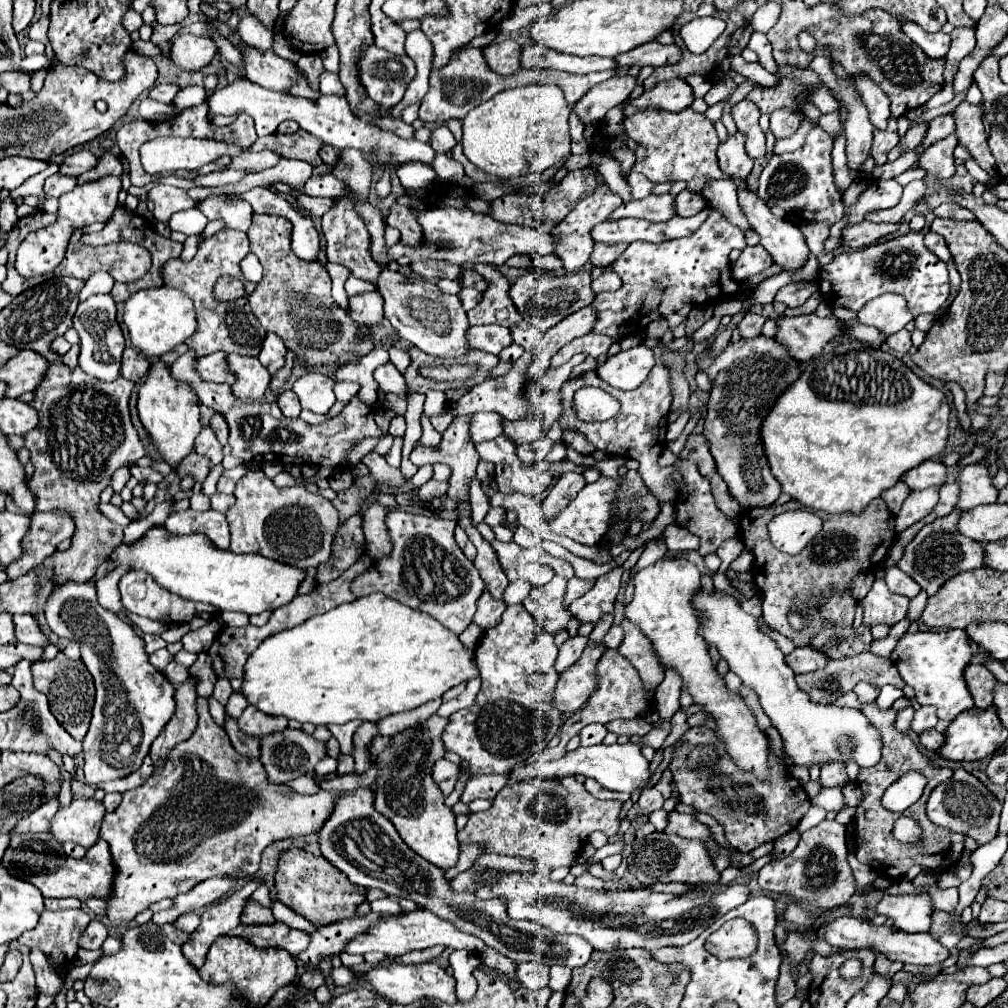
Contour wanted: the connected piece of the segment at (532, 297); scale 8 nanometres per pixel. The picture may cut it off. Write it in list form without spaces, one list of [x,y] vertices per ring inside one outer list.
[[[535,270],[535,272],[527,272],[517,282],[511,284],[511,300],[517,306],[519,314],[529,324],[539,328],[541,332],[547,332],[551,326],[555,326],[557,322],[561,322],[563,318],[573,314],[577,308],[591,304],[593,298],[595,298],[595,294],[591,290],[591,276],[587,270],[561,274],[561,276]]]

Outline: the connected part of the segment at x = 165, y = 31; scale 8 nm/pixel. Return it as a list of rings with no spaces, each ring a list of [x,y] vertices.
[[[157,24],[157,26],[155,26],[155,34],[153,34],[153,42],[161,46],[165,40],[171,40],[179,30],[181,30],[181,26],[179,26],[179,24],[173,24],[173,26]]]

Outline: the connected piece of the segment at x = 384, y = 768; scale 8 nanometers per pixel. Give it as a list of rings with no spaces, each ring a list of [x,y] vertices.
[[[431,716],[421,728],[411,728],[393,738],[393,744],[377,758],[379,776],[375,780],[375,810],[393,822],[395,830],[403,842],[427,862],[441,870],[451,870],[459,860],[459,840],[455,814],[443,804],[443,794],[433,782],[433,764],[443,758],[445,748],[441,742],[441,732],[449,718]]]

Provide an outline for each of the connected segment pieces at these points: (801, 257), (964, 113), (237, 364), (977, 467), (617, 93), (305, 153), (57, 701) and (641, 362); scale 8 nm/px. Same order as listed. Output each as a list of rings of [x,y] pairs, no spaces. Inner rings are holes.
[[[737,182],[737,192],[739,192],[739,204],[741,204],[741,208],[743,208],[751,228],[761,236],[761,246],[765,246],[765,250],[773,256],[775,264],[779,264],[787,272],[799,270],[807,262],[807,258],[809,258],[809,248],[805,244],[805,236],[801,234],[801,230],[795,224],[785,222],[783,218],[775,218],[769,212],[769,208],[753,192],[747,192],[745,184]]]
[[[961,102],[953,112],[955,124],[957,124],[955,132],[959,138],[959,144],[971,152],[973,160],[989,174],[995,174],[995,158],[987,146],[987,134],[981,122],[981,112],[983,110],[979,106]]]
[[[227,354],[225,362],[229,366],[229,372],[235,376],[233,396],[241,402],[263,400],[267,382],[269,382],[269,370],[265,370],[265,366],[261,366],[259,358]]]
[[[971,464],[965,466],[959,476],[961,484],[961,496],[957,502],[957,508],[973,510],[981,504],[995,504],[997,502],[997,488],[993,484],[993,476],[989,474],[985,464]]]
[[[613,76],[597,86],[593,86],[577,104],[575,112],[579,114],[583,124],[599,124],[599,120],[605,118],[605,114],[623,104],[633,88],[637,86],[637,78],[633,76]]]
[[[297,130],[295,134],[271,134],[265,138],[257,138],[255,144],[251,146],[251,150],[273,150],[279,152],[283,158],[299,158],[309,162],[311,166],[319,166],[323,164],[319,158],[319,148],[323,146],[323,142],[319,138],[315,138],[313,134],[305,132],[305,130]]]
[[[59,654],[53,660],[35,662],[31,666],[31,674],[33,674],[35,688],[49,698],[51,712],[57,718],[57,722],[75,740],[83,740],[89,730],[91,710],[93,710],[93,702],[95,702],[95,686],[93,686],[91,674],[87,672],[85,664],[81,660],[69,660],[69,658],[65,658],[65,654]]]
[[[639,344],[631,350],[621,350],[615,356],[607,358],[601,366],[597,366],[597,376],[613,388],[633,390],[647,378],[653,364],[653,350]]]

